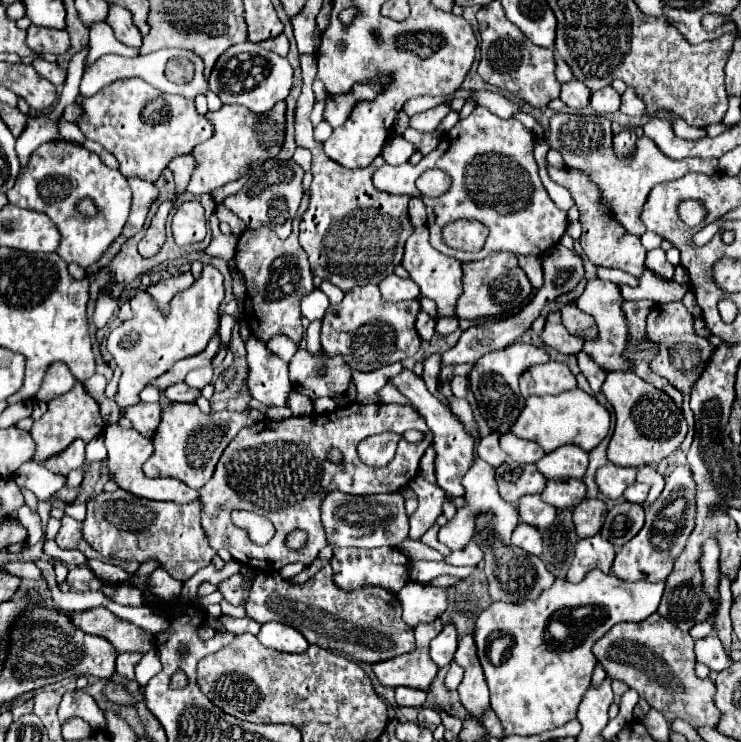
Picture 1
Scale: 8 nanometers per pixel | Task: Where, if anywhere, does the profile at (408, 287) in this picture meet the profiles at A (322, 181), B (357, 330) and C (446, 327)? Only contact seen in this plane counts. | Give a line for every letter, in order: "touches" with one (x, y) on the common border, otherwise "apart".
A: touches (384, 276)
B: touches (390, 300)
C: apart

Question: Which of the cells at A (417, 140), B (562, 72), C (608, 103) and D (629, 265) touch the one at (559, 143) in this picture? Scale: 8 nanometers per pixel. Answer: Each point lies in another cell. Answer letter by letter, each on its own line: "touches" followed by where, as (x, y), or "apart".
A: apart
B: apart
C: touches (599, 113)
D: touches (600, 201)

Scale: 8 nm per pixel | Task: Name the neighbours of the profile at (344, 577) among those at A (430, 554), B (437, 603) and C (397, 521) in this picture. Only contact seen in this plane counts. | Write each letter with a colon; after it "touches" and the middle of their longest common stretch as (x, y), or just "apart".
A: touches (404, 553)
B: touches (403, 587)
C: touches (365, 547)

